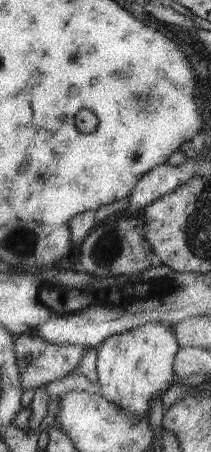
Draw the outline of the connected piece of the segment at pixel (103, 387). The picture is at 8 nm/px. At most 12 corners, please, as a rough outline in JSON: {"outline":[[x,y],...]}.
{"outline":[[168,323],[107,336],[96,348],[101,396],[147,418],[172,384]]}

